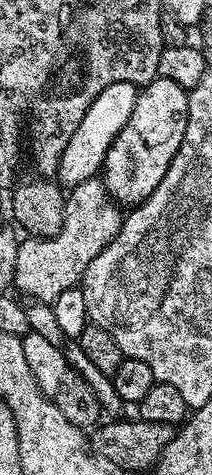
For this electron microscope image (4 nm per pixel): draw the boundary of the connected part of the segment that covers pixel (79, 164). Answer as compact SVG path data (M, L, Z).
M129 82L110 84L110 88L102 88L102 92L98 92L86 116L82 116L82 124L74 128L74 136L70 136L70 144L62 148L62 160L58 160L55 173L61 187L77 186L101 173L110 144L118 136L118 132L122 132L126 120L130 120L134 112L137 93L138 87Z

